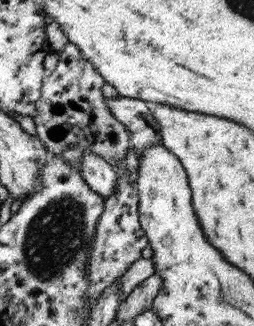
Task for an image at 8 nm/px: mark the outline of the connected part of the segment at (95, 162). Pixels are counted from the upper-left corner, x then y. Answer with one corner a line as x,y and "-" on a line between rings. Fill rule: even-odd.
86,150
81,155
78,172
84,183
92,191
99,193
103,201
116,189
117,175
113,167
90,150

